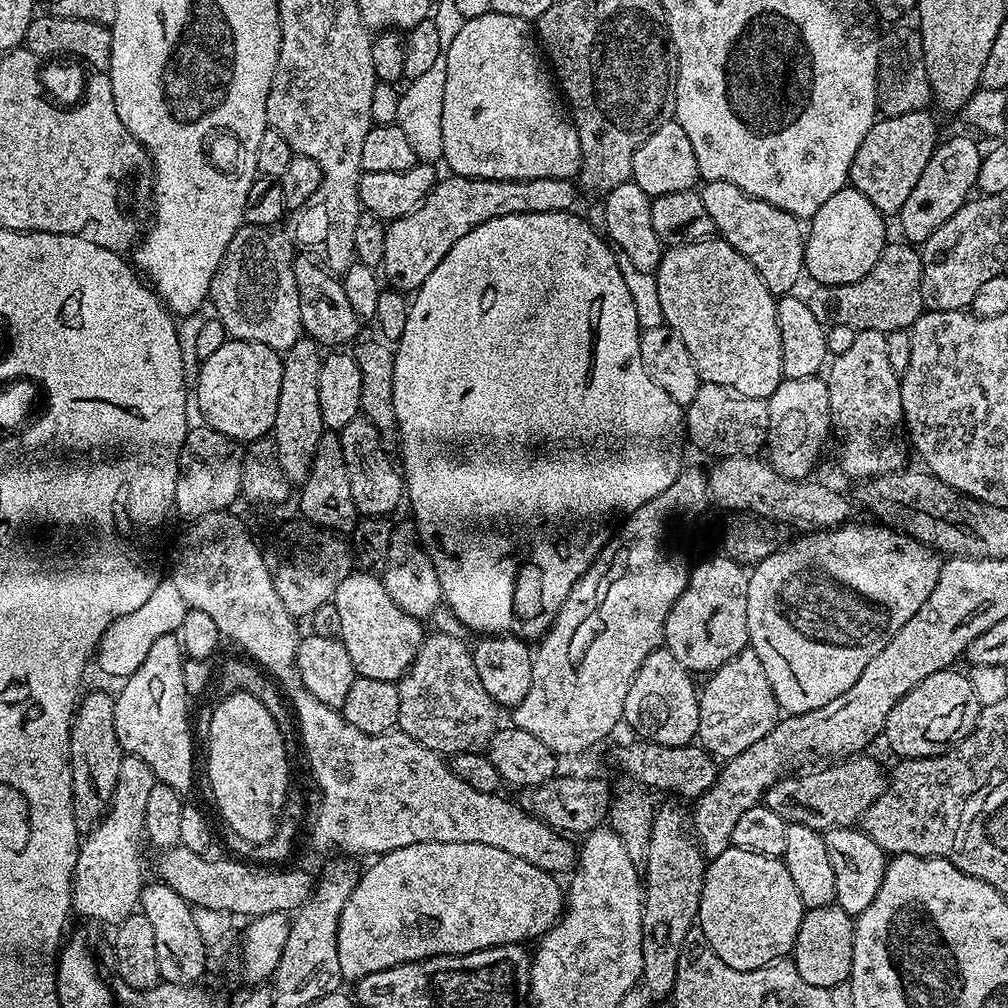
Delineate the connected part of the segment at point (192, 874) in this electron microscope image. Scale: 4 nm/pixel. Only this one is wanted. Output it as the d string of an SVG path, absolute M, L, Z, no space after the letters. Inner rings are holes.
M168 850L157 866L156 872L159 879L170 890L174 890L187 902L193 909L205 908L206 910L222 910L228 913L229 917L248 916L255 918L283 912L285 914L295 914L299 908L306 903L312 896L314 887L314 876L308 872L267 872L267 867L251 868L248 864L239 864L236 860L204 860L203 855L187 850Z

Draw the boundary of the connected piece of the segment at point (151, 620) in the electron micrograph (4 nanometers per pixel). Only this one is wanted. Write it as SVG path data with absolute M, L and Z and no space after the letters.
M162 582L154 590L154 594L146 598L145 604L140 609L134 610L134 614L126 614L126 618L118 618L110 626L110 630L102 634L100 645L96 648L94 664L108 676L126 678L134 674L134 670L138 670L138 666L146 662L150 646L154 646L158 638L179 633L188 611L188 605L182 602L182 594L178 594L178 590L174 590L170 582Z

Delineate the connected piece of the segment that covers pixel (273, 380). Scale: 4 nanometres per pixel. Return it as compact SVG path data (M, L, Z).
M225 339L215 354L210 354L210 358L203 360L200 373L196 376L194 404L195 407L196 404L200 407L200 412L204 415L203 423L237 442L267 437L274 426L274 414L278 414L278 390L282 390L283 369L281 353L275 352L270 346L262 346L258 342Z

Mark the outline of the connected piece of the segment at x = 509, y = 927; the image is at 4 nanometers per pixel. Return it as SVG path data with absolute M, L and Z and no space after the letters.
M418 842L414 846L402 846L393 852L385 852L377 855L371 861L368 869L359 873L354 890L342 910L342 918L338 922L336 931L336 953L338 954L338 966L340 975L344 980L355 982L366 974L374 974L378 970L393 968L399 964L415 964L417 960L428 960L432 956L465 956L478 950L486 950L503 944L524 944L528 940L537 938L549 932L560 919L566 908L566 896L556 885L557 877L553 873L545 872L536 865L532 865L522 858L508 854L495 846L486 846L478 842Z

